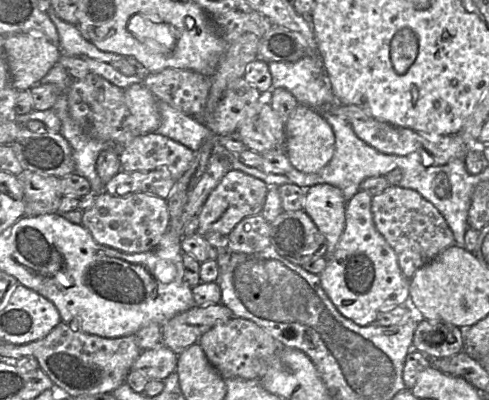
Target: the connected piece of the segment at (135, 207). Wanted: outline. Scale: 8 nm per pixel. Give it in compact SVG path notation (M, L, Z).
M100 193L93 205L83 211L81 224L95 241L124 253L142 253L155 248L169 228L167 201L145 193L112 196Z

